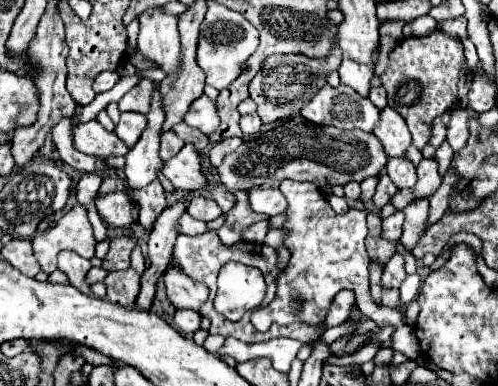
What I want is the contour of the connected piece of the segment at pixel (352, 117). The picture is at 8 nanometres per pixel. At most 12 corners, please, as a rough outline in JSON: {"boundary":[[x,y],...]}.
{"boundary":[[324,85],[300,111],[316,125],[372,131],[378,109],[346,85]]}

